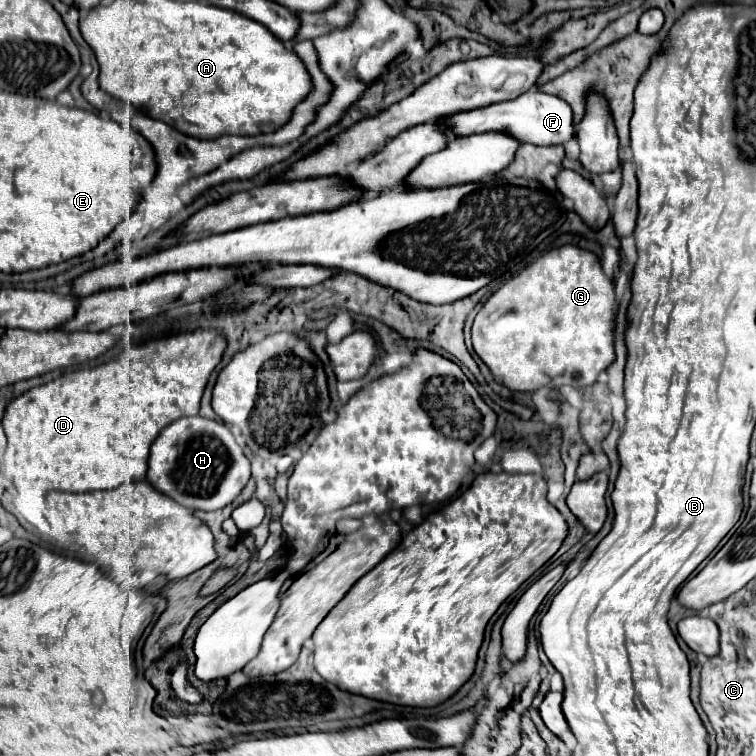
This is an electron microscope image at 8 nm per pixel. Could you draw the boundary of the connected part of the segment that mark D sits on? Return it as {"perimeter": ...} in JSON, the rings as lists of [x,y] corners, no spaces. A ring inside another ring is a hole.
{"perimeter":[[[213,331],[131,345],[117,359],[105,365],[65,373],[59,379],[33,387],[13,399],[3,417],[3,429],[7,435],[3,467],[17,489],[15,507],[23,519],[39,533],[49,533],[51,527],[45,519],[45,495],[49,491],[87,493],[115,489],[131,481],[143,481],[147,473],[147,451],[159,433],[169,423],[199,413],[203,389],[211,371],[221,361],[223,349],[223,337],[217,333],[213,335]]]}

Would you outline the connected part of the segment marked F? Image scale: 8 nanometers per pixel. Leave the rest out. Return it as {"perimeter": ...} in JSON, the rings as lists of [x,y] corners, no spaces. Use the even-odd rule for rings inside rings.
{"perimeter":[[[525,91],[525,95],[519,95],[517,99],[509,99],[509,101],[493,103],[487,107],[479,107],[475,111],[443,117],[443,121],[451,127],[455,137],[497,131],[497,133],[511,135],[519,143],[531,143],[539,147],[565,145],[577,137],[577,125],[573,123],[573,111],[569,103],[563,101],[561,97],[547,95],[541,91]]]}

